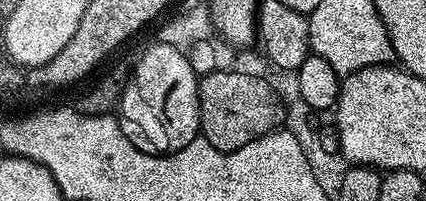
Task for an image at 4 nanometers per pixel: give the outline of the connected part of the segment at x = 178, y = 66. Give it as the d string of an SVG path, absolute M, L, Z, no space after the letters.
M153 43L145 54L136 58L136 65L121 93L119 120L121 129L135 147L154 155L178 153L187 143L198 140L201 132L201 112L197 87L199 78L191 67L188 56L175 46Z

